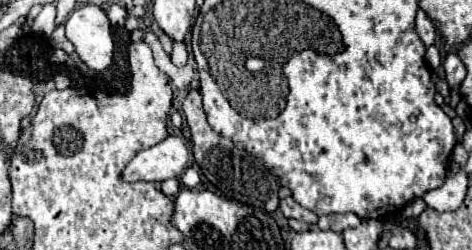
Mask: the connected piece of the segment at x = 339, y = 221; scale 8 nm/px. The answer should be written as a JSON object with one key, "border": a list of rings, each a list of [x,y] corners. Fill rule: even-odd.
{"border":[[[327,214],[327,216],[321,216],[317,222],[321,230],[333,230],[333,232],[343,232],[359,224],[361,224],[361,218],[355,214]]]}

